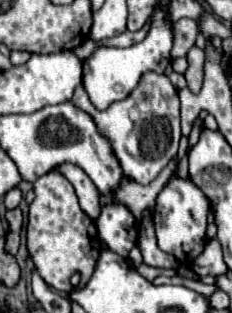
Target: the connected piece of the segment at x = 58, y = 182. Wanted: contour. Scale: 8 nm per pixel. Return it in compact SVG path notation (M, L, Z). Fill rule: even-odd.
M50 171L42 175L34 183L34 201L30 205L28 213L28 253L40 273L40 277L56 291L70 293L74 287L70 285L70 277L74 273L80 273L80 285L84 287L94 271L96 259L100 255L100 243L98 243L98 231L94 221L80 209L76 191L72 183L56 173Z

